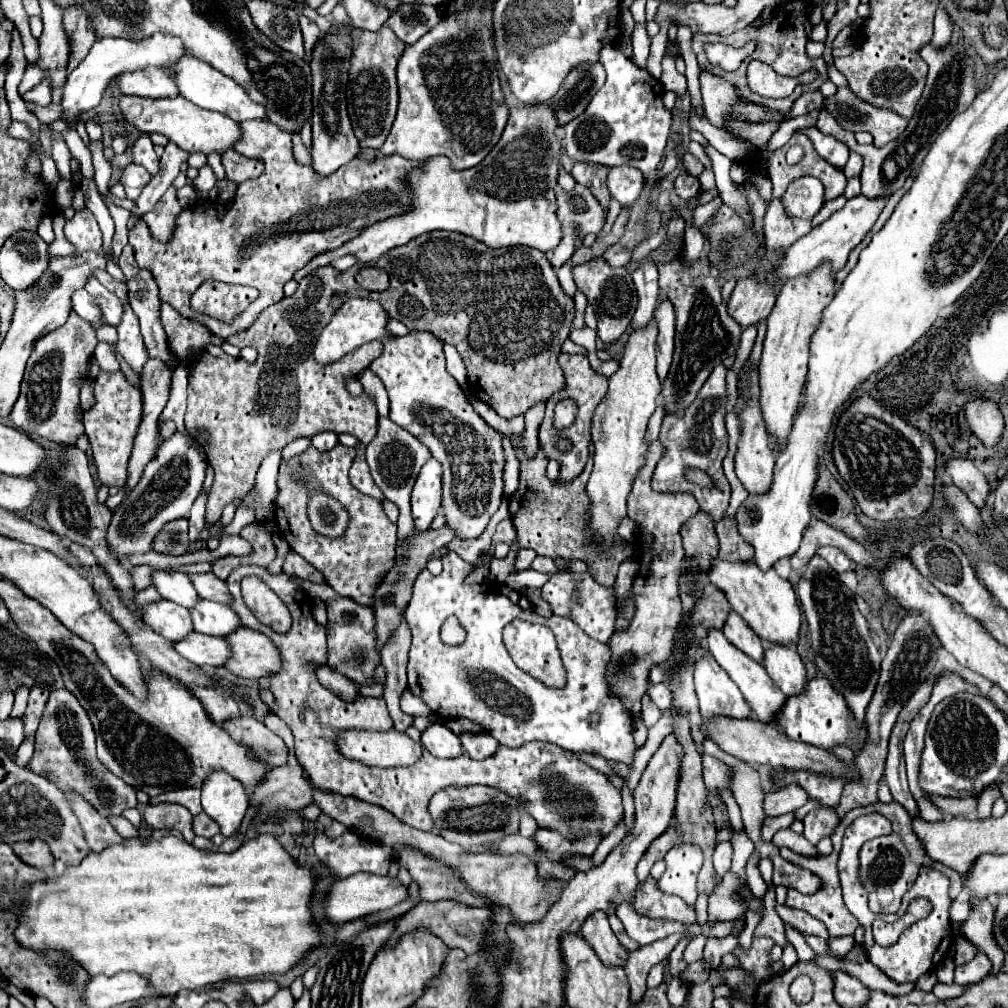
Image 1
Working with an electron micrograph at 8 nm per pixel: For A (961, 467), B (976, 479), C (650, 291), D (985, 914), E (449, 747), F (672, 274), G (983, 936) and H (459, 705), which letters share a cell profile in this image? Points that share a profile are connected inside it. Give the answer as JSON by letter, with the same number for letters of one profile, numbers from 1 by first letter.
{"A":1,"B":1,"C":2,"D":3,"E":4,"F":5,"G":3,"H":6}

